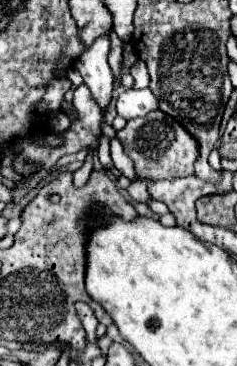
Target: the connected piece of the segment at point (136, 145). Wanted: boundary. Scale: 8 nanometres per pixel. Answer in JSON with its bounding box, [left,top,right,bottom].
[117,109,199,183]

